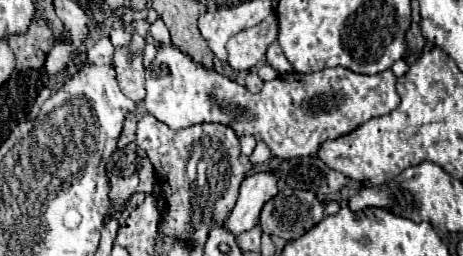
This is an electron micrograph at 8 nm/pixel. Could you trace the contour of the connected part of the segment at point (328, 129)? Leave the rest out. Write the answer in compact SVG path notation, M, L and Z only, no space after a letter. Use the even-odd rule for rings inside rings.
M160 46L146 70L144 106L154 118L174 130L202 122L220 122L232 126L238 136L250 134L256 140L264 140L274 156L290 160L316 156L322 142L340 138L370 118L390 114L400 102L394 84L396 76L392 70L366 76L348 68L324 68L312 74L292 72L278 76L266 82L260 94L250 94L238 82L196 64L178 48Z

